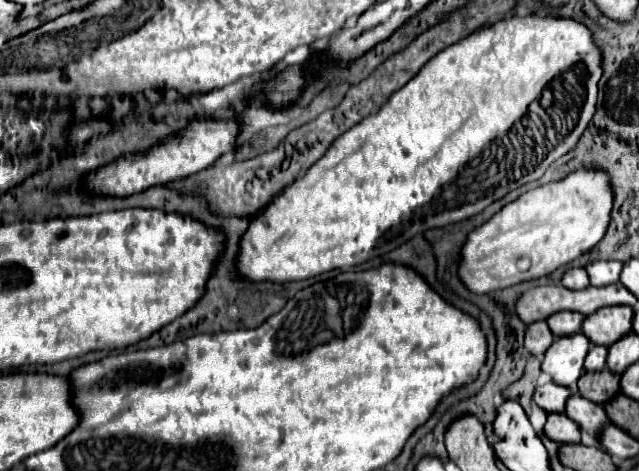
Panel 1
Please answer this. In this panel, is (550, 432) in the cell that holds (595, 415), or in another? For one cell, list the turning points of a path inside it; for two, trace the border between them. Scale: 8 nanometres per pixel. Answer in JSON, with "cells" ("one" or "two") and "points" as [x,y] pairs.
{"cells":"two","points":[[564,412],[571,420],[574,420],[582,428],[582,430]]}

